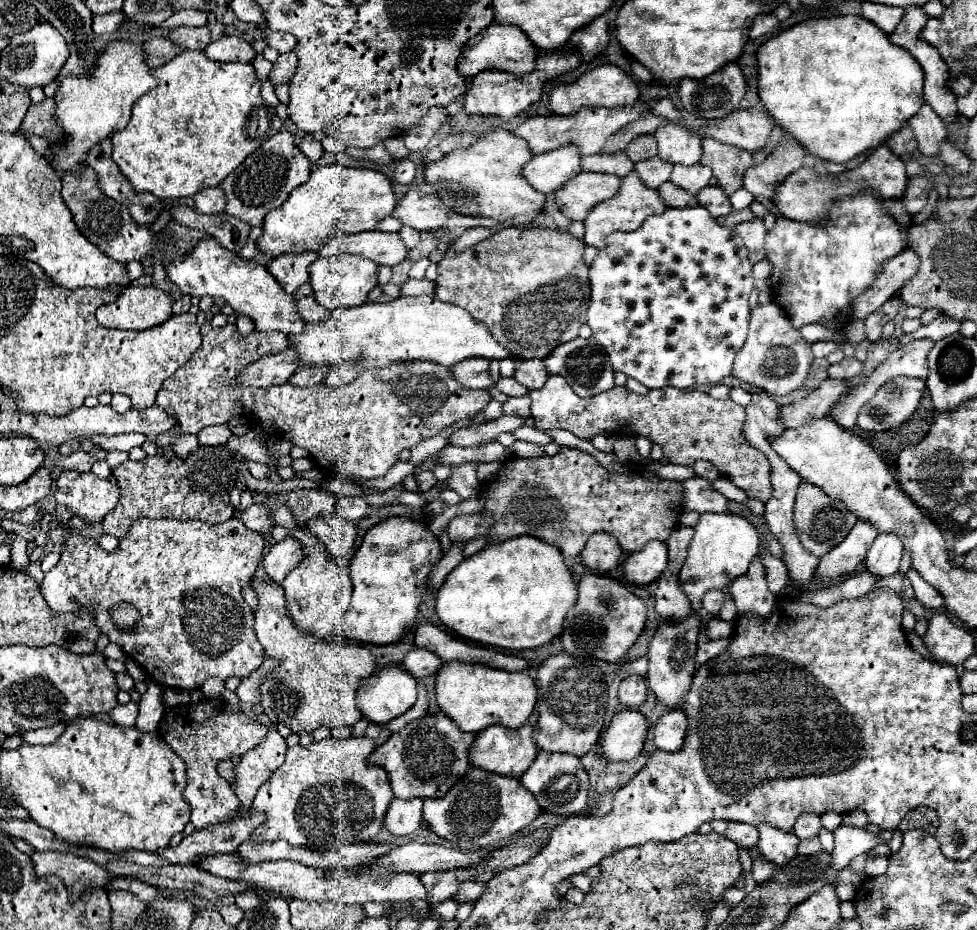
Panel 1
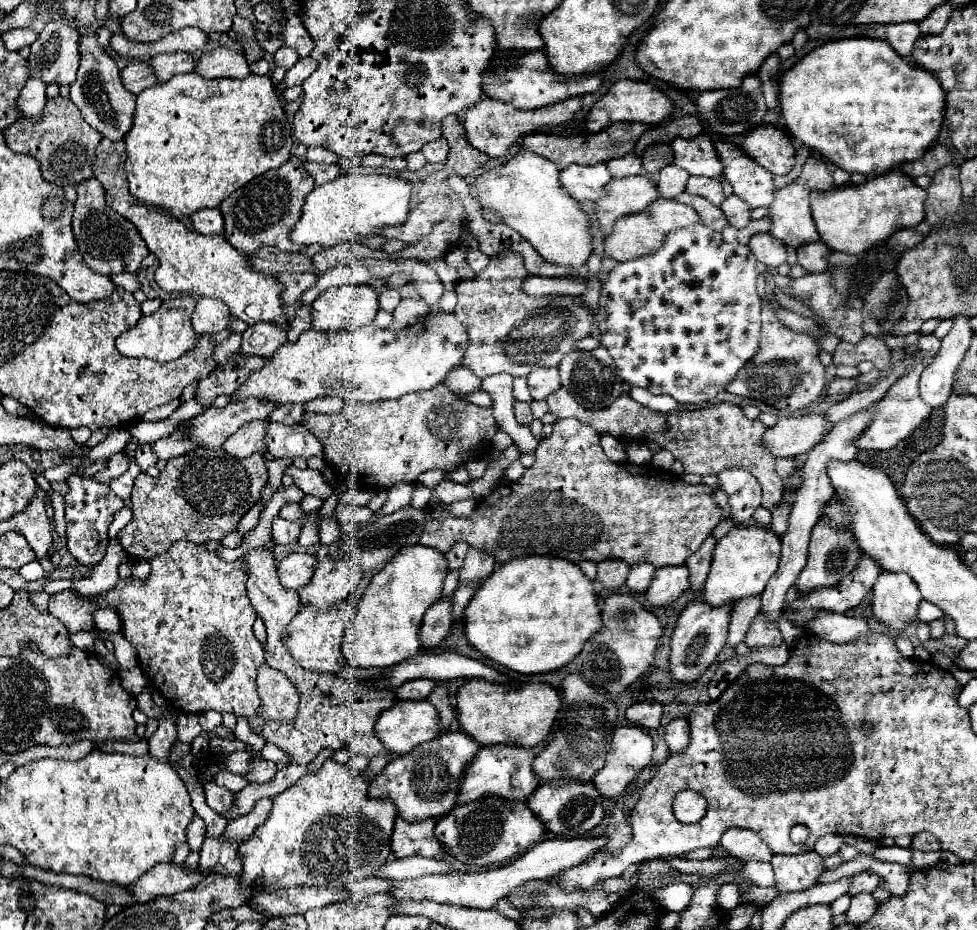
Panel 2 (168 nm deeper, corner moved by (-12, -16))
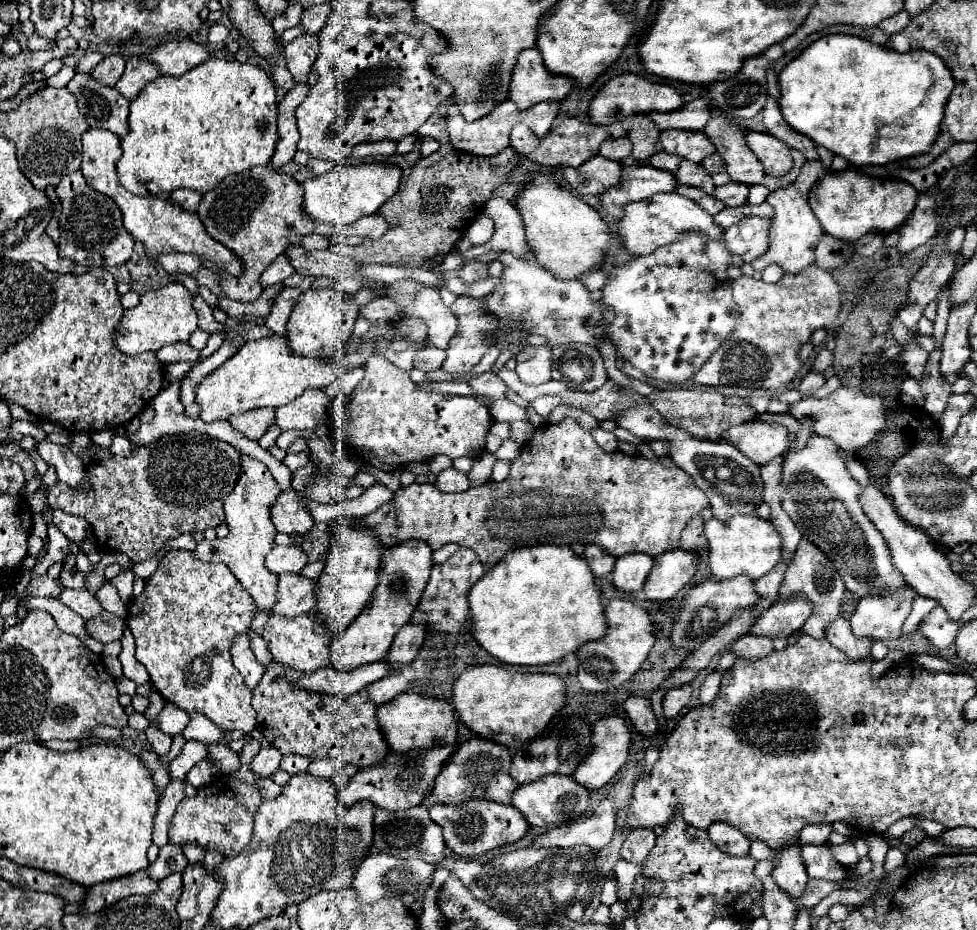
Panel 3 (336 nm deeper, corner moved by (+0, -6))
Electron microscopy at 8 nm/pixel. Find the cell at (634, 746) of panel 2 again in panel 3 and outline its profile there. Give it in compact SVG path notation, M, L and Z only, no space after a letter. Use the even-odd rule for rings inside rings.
M602 718L594 724L592 740L592 754L576 768L574 778L588 790L598 790L626 764L630 750L630 728L624 718Z

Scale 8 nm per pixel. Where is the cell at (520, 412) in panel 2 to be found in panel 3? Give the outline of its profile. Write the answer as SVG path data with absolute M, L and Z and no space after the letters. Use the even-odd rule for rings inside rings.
M484 372L484 374L468 380L468 384L476 396L486 398L490 402L506 398L506 384L494 372Z

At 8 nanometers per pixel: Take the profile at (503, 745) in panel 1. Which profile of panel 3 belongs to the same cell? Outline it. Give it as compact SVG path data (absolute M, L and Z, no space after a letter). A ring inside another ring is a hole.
M470 738L468 742L460 744L458 750L448 758L446 766L442 772L436 776L436 786L432 794L422 802L426 808L434 804L460 804L462 798L472 800L472 798L488 798L496 800L500 804L510 804L512 802L512 792L516 790L518 782L510 776L510 750L502 744L496 744L492 740L484 738Z

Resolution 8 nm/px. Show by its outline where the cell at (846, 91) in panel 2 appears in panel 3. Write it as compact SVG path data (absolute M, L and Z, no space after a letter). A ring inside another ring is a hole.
M830 34L830 36L822 36L816 42L812 42L800 56L796 56L790 64L786 64L782 68L782 72L778 74L778 86L780 86L780 100L778 100L778 104L780 104L782 116L794 130L798 130L800 134L808 136L814 144L828 148L832 154L846 158L851 165L863 167L868 166L868 164L884 166L890 162L901 161L902 158L910 158L910 156L918 156L918 154L928 152L932 142L936 140L936 136L940 132L944 106L948 102L948 96L952 92L954 82L952 82L952 74L950 74L948 66L944 66L944 62L936 54L930 54L930 52L924 52L924 50L912 50L912 52L900 54L896 50L888 50L888 48L884 48L880 44L874 44L874 42L858 38L858 36Z

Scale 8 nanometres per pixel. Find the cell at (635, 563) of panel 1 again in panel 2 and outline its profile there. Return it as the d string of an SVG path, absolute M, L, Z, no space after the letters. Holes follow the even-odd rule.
M666 566L654 572L652 584L644 598L652 606L670 606L676 602L686 590L690 590L688 568L686 566Z

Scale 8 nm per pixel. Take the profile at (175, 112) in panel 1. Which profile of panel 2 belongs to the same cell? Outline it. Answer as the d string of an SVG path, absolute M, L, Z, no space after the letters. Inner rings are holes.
M190 72L190 74L178 74L168 84L150 86L144 92L138 94L136 112L134 112L134 124L132 124L130 132L124 136L124 142L126 142L126 154L128 154L128 158L126 158L126 178L128 178L130 194L136 200L144 202L144 204L150 204L150 206L156 206L156 208L168 208L172 214L176 214L176 218L188 218L196 210L220 206L220 202L224 198L228 198L234 190L238 190L240 186L244 186L252 178L264 174L266 170L280 168L290 158L292 130L290 130L290 122L286 118L286 112L282 108L282 102L278 98L278 94L274 92L274 86L272 86L272 82L270 82L268 76L254 76L254 74L250 74L250 76L246 76L242 80L238 80L238 78L206 80L206 78Z

